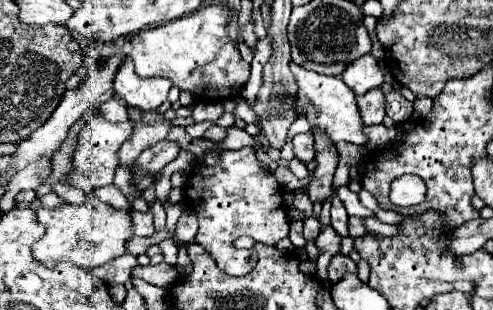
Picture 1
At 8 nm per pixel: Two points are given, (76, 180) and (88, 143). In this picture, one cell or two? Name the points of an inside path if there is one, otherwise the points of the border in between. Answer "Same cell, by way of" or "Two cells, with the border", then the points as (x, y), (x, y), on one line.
Same cell, by way of (81, 162)

